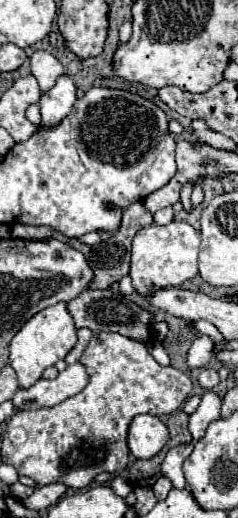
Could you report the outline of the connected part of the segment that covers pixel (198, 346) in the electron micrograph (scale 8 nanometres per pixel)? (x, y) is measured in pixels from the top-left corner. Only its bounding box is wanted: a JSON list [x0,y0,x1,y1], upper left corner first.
[188,337,214,369]

